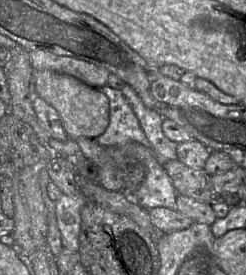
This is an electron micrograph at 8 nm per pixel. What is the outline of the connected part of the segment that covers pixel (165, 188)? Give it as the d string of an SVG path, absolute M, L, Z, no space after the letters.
M155 155L143 160L145 179L133 192L132 201L146 210L155 207L176 209L177 191Z

